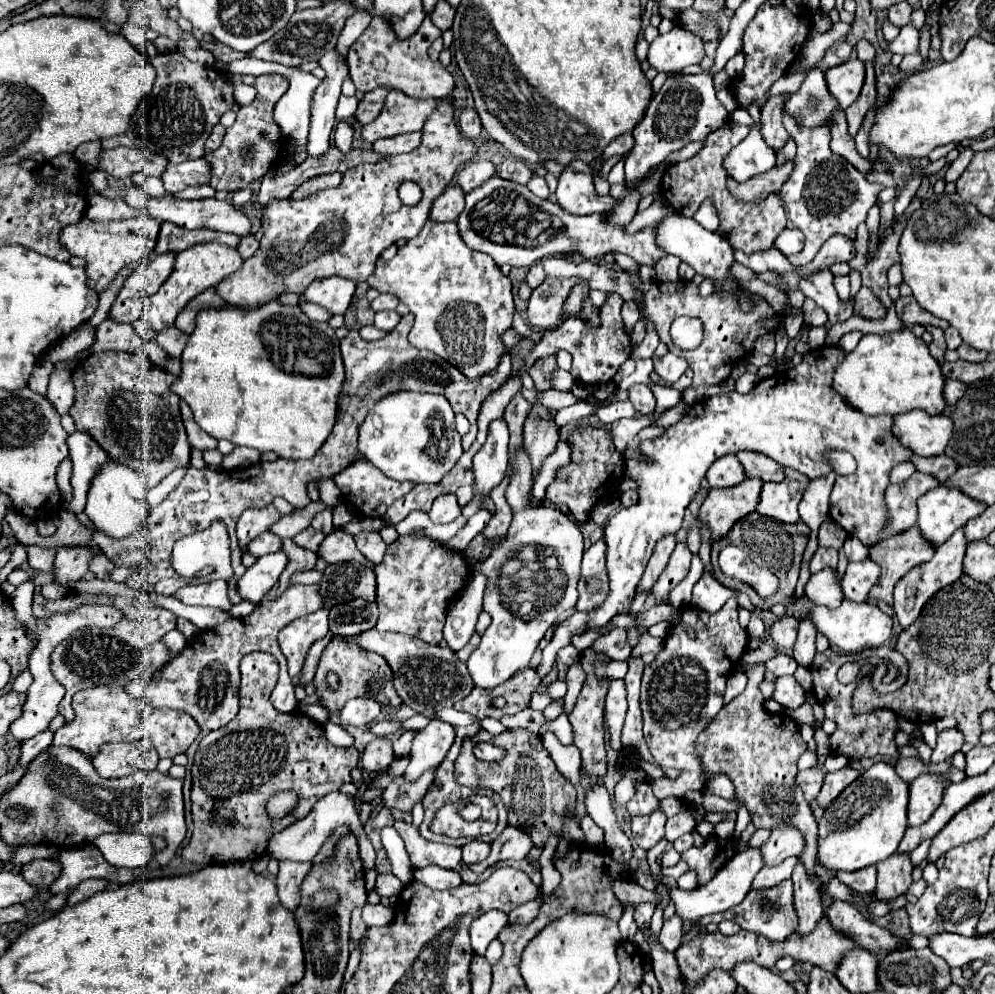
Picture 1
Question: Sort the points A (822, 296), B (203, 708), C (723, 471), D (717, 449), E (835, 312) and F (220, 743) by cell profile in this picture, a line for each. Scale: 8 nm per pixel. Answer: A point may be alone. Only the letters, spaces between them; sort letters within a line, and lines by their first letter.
A E
B
C
D
F

